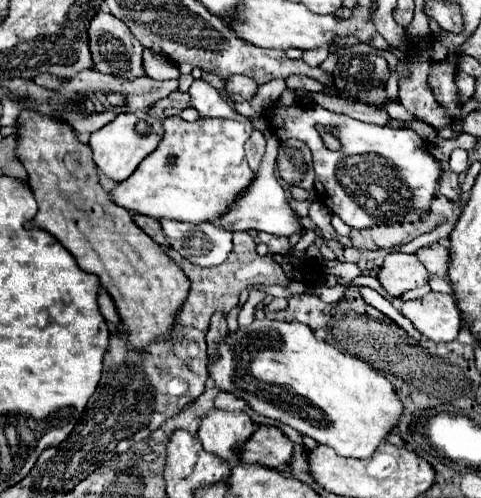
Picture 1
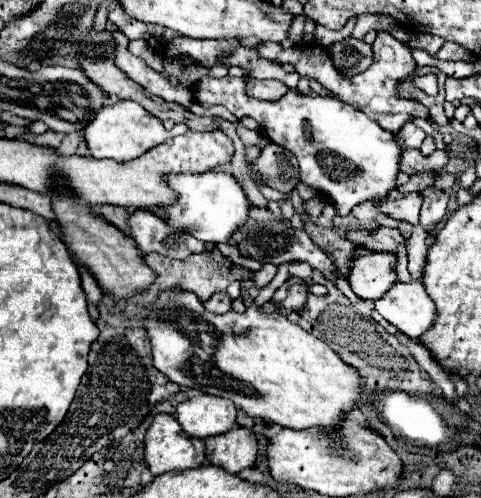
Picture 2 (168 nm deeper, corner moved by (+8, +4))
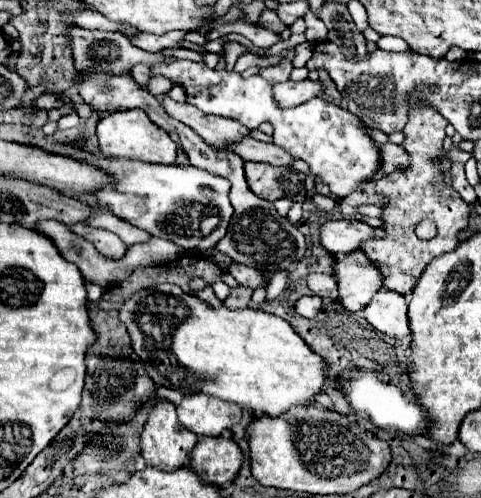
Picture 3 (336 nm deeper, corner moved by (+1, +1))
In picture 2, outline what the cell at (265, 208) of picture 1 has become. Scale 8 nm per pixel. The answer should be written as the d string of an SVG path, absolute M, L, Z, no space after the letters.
M204 171L204 173L168 173L166 185L176 193L172 205L156 207L154 213L160 215L174 229L186 231L192 237L206 243L224 243L228 237L244 223L248 215L250 201L236 181L234 175L224 171Z

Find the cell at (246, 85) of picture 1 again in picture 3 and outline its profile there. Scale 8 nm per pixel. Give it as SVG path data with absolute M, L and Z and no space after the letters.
M311 80L283 82L283 84L273 86L273 96L279 108L291 108L319 96L319 90L321 90L319 82L311 82Z

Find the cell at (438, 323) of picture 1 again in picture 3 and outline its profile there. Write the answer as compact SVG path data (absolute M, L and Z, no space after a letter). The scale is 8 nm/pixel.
M379 290L363 312L367 322L375 330L393 338L403 338L411 336L407 306L409 306L407 294L397 294L393 290Z

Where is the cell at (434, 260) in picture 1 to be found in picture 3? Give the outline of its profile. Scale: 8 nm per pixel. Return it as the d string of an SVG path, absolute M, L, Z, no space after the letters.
M331 220L321 226L321 244L333 254L351 254L359 250L359 244L373 238L383 238L383 228L373 228L359 220Z

